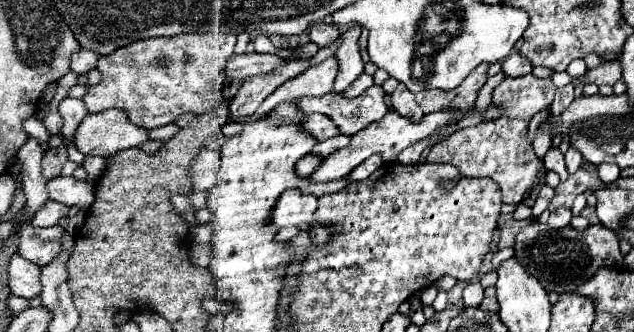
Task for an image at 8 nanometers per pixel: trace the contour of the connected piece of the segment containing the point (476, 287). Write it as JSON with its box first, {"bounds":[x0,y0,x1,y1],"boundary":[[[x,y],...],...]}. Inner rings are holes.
{"bounds":[463,281,483,307],"boundary":[[[479,281],[469,283],[463,291],[463,305],[465,307],[479,307],[481,301],[483,301],[483,287],[479,285]]]}

